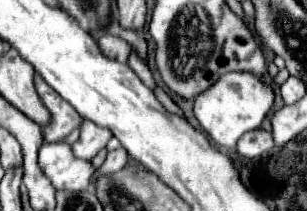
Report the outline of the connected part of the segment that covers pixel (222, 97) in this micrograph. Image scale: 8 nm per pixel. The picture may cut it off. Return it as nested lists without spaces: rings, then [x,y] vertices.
[[[230,73],[194,99],[194,115],[218,147],[236,149],[236,143],[244,133],[262,125],[264,117],[272,109],[272,101],[274,89],[262,79],[254,77],[252,73]]]

